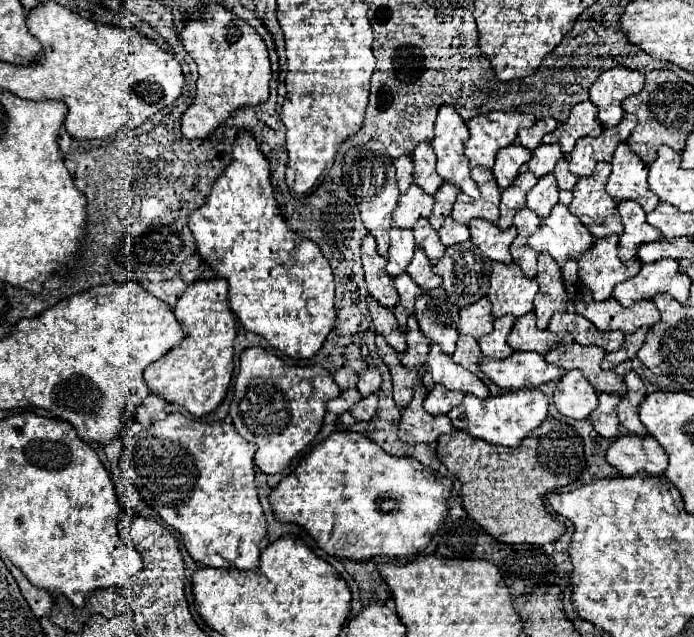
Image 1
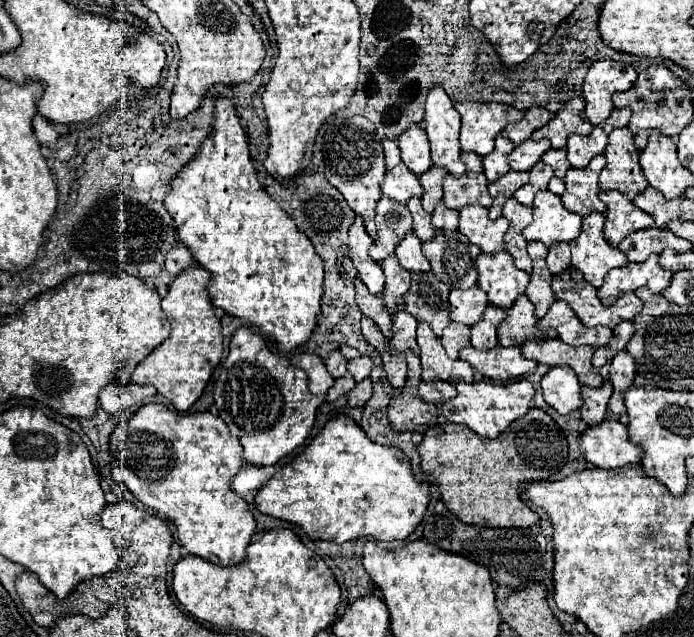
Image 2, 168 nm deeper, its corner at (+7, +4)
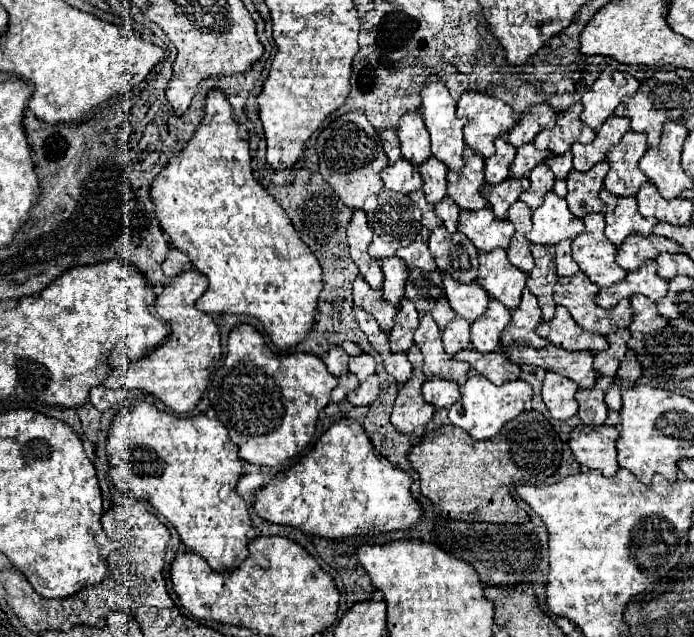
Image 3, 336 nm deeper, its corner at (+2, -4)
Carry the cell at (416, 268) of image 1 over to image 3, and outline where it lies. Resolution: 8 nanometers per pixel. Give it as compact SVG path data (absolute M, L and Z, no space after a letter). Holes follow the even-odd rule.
M422 228L418 238L410 246L400 248L396 252L396 256L402 258L408 268L420 268L420 270L426 270L426 272L436 270L434 258L430 256L430 250L428 250L428 230L426 228Z

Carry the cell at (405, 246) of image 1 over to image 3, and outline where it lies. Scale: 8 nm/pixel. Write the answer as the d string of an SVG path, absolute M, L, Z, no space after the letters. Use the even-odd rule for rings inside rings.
M382 190L378 194L378 212L374 212L374 238L368 254L376 260L394 256L398 248L408 246L420 232L420 208L398 192Z

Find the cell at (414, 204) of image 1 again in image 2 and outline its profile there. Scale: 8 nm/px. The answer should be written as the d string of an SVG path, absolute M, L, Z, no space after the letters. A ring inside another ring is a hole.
M397 164L395 168L385 172L385 180L381 182L381 192L397 202L407 202L411 196L421 196L421 184L405 164Z

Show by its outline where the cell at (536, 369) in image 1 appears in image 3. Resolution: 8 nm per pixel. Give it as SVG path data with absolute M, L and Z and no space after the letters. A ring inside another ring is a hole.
M468 348L468 350L456 352L454 358L468 362L476 372L480 372L484 378L488 378L498 386L510 380L518 380L522 374L520 364L514 364L504 352L490 352L482 356L480 352L474 352L472 348Z

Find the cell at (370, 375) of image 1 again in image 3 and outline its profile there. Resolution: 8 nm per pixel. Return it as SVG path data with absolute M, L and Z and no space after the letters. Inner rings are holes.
M360 354L356 358L350 358L350 372L358 376L358 380L366 380L368 376L372 376L376 370L374 358L370 354Z

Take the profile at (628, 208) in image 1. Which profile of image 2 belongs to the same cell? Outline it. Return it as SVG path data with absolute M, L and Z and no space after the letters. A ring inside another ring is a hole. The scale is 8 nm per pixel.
M601 190L599 198L607 206L603 236L611 246L617 246L631 232L653 226L653 218L649 214L641 212L625 194L621 194L617 190L611 190L611 192Z

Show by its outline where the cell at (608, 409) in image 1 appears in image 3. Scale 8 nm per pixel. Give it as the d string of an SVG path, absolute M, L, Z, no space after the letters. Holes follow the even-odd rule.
M598 378L596 380L596 386L590 388L590 390L578 390L576 392L576 400L580 404L580 410L578 410L578 416L584 424L588 426L602 426L606 416L608 416L608 406L604 402L604 394L608 390L608 386L612 384L612 378Z

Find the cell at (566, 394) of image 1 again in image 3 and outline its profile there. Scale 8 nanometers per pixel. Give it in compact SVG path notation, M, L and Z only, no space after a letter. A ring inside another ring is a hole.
M546 372L542 384L542 400L550 410L552 418L568 420L578 412L578 402L574 398L576 392L578 392L578 384L574 384L574 380L554 372Z

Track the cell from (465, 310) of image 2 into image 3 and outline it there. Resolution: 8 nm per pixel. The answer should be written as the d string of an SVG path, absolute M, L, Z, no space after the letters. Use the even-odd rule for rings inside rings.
M442 274L442 276L444 276L442 282L446 288L446 298L450 300L452 310L466 322L478 320L486 312L486 308L490 304L490 296L476 282L460 284L446 274Z

